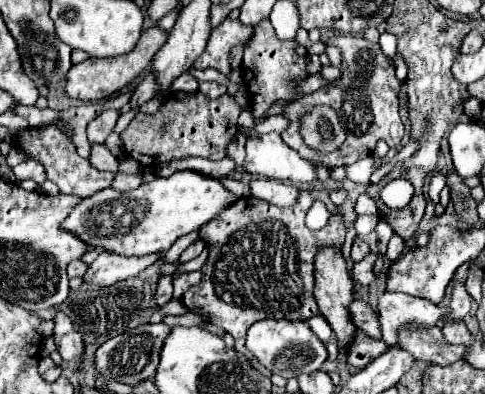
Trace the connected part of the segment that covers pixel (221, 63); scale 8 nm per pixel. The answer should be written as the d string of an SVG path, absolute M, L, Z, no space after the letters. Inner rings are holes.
M226 18L226 22L222 22L208 38L208 46L204 50L204 54L194 62L194 68L198 70L206 70L206 68L214 68L222 74L230 74L232 64L230 64L230 52L234 46L246 46L246 42L250 42L250 38L254 36L254 26L246 26L240 20L230 20Z

